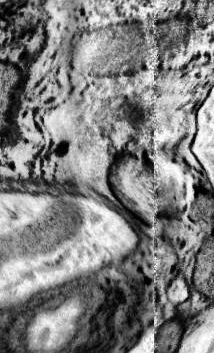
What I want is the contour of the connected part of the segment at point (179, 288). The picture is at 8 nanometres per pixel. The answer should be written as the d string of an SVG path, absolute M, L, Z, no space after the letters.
M180 273L180 275L174 277L174 281L172 281L170 287L168 287L168 301L170 301L172 305L180 305L180 303L184 303L188 297L190 297L188 285L186 285L186 281L184 281L184 275Z

